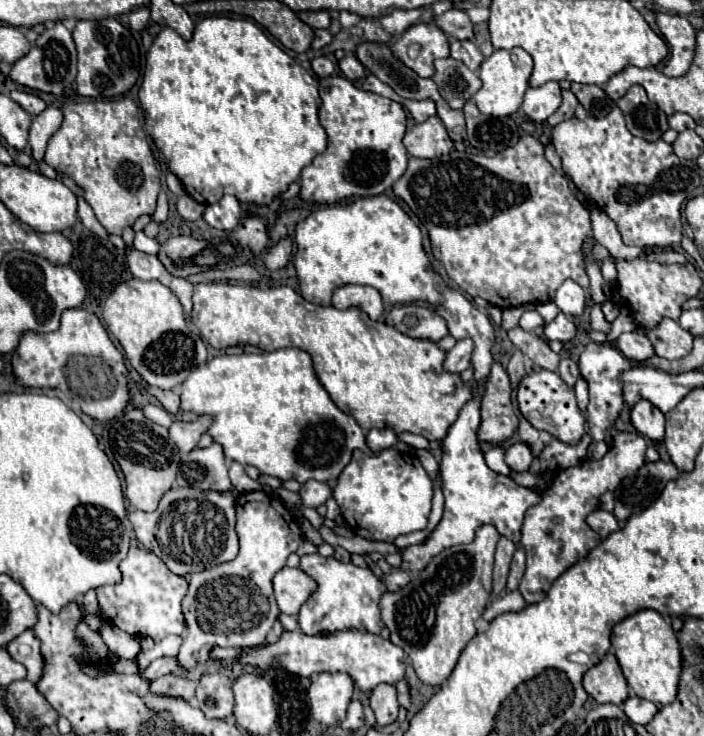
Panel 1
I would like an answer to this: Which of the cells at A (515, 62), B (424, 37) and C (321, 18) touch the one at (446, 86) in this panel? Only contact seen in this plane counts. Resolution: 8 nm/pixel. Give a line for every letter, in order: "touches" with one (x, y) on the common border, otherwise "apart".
A: touches (480, 86)
B: touches (437, 59)
C: apart

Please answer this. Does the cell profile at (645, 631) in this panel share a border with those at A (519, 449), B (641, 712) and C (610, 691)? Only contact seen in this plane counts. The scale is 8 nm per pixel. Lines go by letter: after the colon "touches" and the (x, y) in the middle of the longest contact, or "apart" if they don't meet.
A: apart
B: touches (645, 699)
C: touches (621, 670)

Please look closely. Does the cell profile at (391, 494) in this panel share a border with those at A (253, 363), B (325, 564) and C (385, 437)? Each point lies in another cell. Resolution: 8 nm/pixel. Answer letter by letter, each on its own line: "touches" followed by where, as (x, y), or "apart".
A: touches (350, 459)
B: apart
C: touches (381, 449)

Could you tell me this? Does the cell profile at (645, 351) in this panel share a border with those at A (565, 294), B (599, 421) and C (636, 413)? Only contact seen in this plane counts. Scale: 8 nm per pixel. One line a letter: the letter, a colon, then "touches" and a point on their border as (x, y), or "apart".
A: apart
B: touches (624, 355)
C: apart

